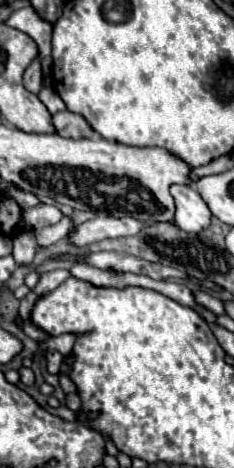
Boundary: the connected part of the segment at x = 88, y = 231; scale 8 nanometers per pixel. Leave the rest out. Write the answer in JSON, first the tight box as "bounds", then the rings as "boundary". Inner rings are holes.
{"bounds":[70,216,144,246],"boundary":[[[102,216],[88,220],[76,228],[76,232],[70,234],[70,240],[78,246],[98,242],[104,238],[120,238],[120,236],[134,236],[144,228],[144,222],[138,222],[136,218],[114,218],[114,216]]]}

